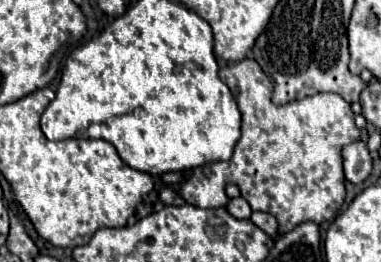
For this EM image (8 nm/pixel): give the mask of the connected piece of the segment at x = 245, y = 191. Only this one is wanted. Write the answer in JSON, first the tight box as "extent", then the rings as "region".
{"extent":[178,58,360,234],"region":[[[250,58],[220,68],[220,80],[230,88],[242,112],[242,136],[228,162],[214,162],[194,168],[190,178],[180,186],[178,194],[188,204],[194,204],[198,208],[226,208],[230,202],[226,196],[226,186],[236,184],[242,192],[242,198],[252,206],[252,210],[268,212],[280,222],[280,234],[294,230],[302,222],[320,224],[334,220],[346,198],[340,150],[342,146],[360,138],[360,130],[354,124],[354,112],[350,104],[338,94],[316,94],[284,106],[276,106],[270,100],[272,84],[268,76],[262,72],[258,62]]]}

